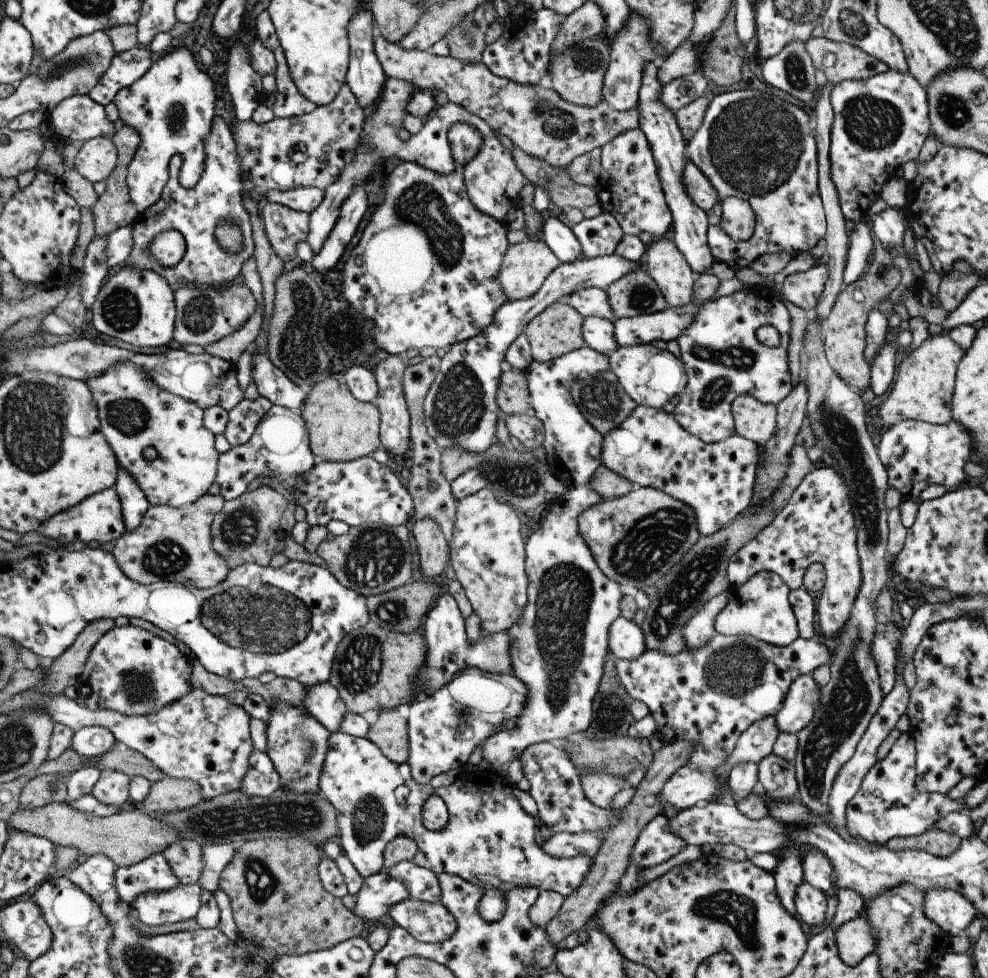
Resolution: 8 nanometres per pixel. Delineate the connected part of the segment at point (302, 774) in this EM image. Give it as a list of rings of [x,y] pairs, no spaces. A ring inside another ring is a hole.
[[[282,701],[271,706],[266,725],[266,754],[282,778],[284,788],[300,794],[320,792],[320,775],[332,733],[312,715],[305,715],[298,707]]]

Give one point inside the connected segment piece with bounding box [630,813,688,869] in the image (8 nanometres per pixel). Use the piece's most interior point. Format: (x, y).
(656, 843)

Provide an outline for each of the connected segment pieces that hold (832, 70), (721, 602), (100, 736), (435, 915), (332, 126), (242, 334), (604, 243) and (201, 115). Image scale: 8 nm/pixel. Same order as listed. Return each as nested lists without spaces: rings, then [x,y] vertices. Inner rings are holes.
[[[810,37],[806,48],[816,69],[823,70],[828,83],[867,79],[885,73],[889,66],[859,46],[830,40],[826,37]]]
[[[728,592],[716,595],[685,624],[683,637],[687,644],[686,649],[700,648],[713,637],[715,618],[726,606],[728,595]]]
[[[96,725],[75,731],[70,747],[81,757],[92,759],[106,753],[115,742],[115,736],[107,728]]]
[[[410,896],[392,905],[388,914],[396,925],[423,943],[442,942],[450,938],[457,927],[454,915],[442,903],[429,903]]]
[[[346,82],[341,86],[336,98],[329,105],[316,107],[308,114],[290,118],[274,117],[262,124],[254,119],[237,120],[231,125],[231,133],[237,148],[237,159],[239,160],[242,178],[248,180],[250,185],[256,186],[256,188],[268,188],[268,190],[288,190],[300,186],[318,187],[324,191],[354,158],[363,122],[362,108]],[[301,145],[308,150],[309,158],[303,163],[296,164],[294,158],[296,158],[296,151],[300,150]]]
[[[257,304],[254,314],[236,332],[206,345],[203,347],[205,352],[231,363],[236,362],[244,351],[255,345],[254,342],[260,332],[262,320],[264,320],[263,306],[260,307]]]
[[[603,212],[571,226],[574,236],[580,241],[582,255],[587,259],[613,255],[624,235],[620,224],[610,213]]]
[[[182,41],[176,42],[166,54],[155,58],[152,66],[134,84],[122,88],[114,97],[113,103],[123,124],[138,132],[141,141],[135,150],[134,158],[127,168],[127,185],[135,207],[139,212],[150,208],[160,200],[162,191],[169,180],[169,162],[174,155],[183,160],[179,170],[179,181],[185,187],[196,186],[201,177],[206,150],[206,138],[211,131],[216,116],[216,90],[214,83]]]

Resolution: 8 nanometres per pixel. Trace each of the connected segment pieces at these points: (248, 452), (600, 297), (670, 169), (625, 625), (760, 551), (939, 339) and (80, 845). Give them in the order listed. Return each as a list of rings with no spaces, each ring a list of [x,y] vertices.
[[[272,405],[247,443],[231,446],[219,455],[215,482],[220,486],[221,495],[226,501],[238,498],[247,492],[248,484],[258,476],[270,476],[286,482],[293,492],[293,486],[316,463],[316,456],[309,444],[309,430],[301,413],[288,407]]]
[[[585,288],[567,296],[564,301],[574,307],[574,310],[577,310],[584,318],[600,317],[612,322],[616,321],[613,320],[615,316],[604,289]]]
[[[650,61],[643,66],[643,80],[642,86],[639,88],[639,101],[637,104],[639,129],[646,135],[647,141],[650,143],[665,199],[673,218],[671,226],[674,228],[675,234],[673,241],[688,261],[691,269],[696,275],[701,275],[710,272],[712,264],[716,262],[708,244],[707,228],[709,224],[707,211],[703,211],[699,206],[696,206],[696,203],[688,196],[684,188],[682,175],[688,162],[688,156],[686,155],[688,142],[683,137],[673,110],[667,109],[667,106],[664,106],[661,101],[661,90],[664,84],[659,79],[658,74],[658,63]]]
[[[622,616],[609,626],[609,652],[618,659],[636,660],[648,648],[642,629]]]
[[[827,465],[809,472],[795,488],[787,505],[775,516],[775,519],[747,542],[730,559],[727,575],[732,585],[741,585],[749,581],[757,572],[772,571],[792,589],[803,586],[803,574],[812,563],[822,563],[827,574],[825,587],[819,601],[818,622],[820,630],[826,638],[836,638],[842,630],[854,606],[862,584],[860,557],[857,553],[857,530],[853,513],[853,502],[850,500],[850,489],[846,479],[834,466]]]
[[[947,332],[928,337],[904,358],[896,370],[898,376],[887,392],[886,400],[879,406],[878,416],[886,424],[895,425],[912,419],[933,425],[945,425],[953,420],[952,399],[957,377],[957,366],[965,351]]]
[[[53,800],[41,807],[20,807],[10,816],[7,824],[11,830],[26,831],[47,838],[55,845],[77,848],[86,858],[98,853],[106,855],[118,869],[162,853],[169,844],[183,838],[172,827],[144,810],[126,807],[115,815],[99,817],[79,811],[67,801],[61,803]]]

